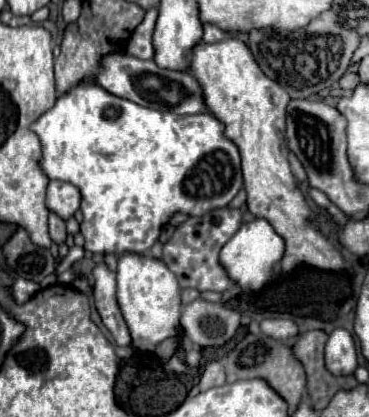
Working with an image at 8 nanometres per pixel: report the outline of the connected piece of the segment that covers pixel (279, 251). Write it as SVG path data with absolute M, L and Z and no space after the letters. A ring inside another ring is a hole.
M256 218L240 226L240 230L230 238L230 242L222 248L222 262L226 262L226 270L230 270L230 278L244 288L260 290L274 276L274 262L280 262L284 254L284 242L274 234L274 228L264 218Z

